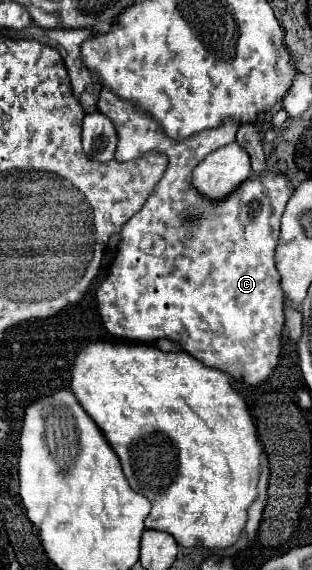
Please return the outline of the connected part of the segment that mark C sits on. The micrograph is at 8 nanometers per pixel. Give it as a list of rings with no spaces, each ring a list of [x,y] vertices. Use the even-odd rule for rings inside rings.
[[[102,90],[98,110],[106,114],[116,132],[116,160],[127,162],[146,152],[162,152],[168,156],[168,170],[154,188],[146,204],[120,230],[118,254],[104,282],[96,288],[96,300],[102,324],[116,340],[127,343],[152,344],[160,338],[174,340],[184,352],[210,368],[242,380],[246,384],[264,382],[280,356],[282,328],[284,328],[284,300],[274,264],[274,252],[280,232],[280,216],[292,194],[292,184],[284,174],[266,172],[260,178],[246,180],[236,192],[222,202],[208,202],[190,184],[192,170],[218,146],[230,144],[236,138],[238,124],[226,122],[216,130],[196,134],[188,140],[168,140],[160,126],[130,102],[120,100],[114,92]]]

